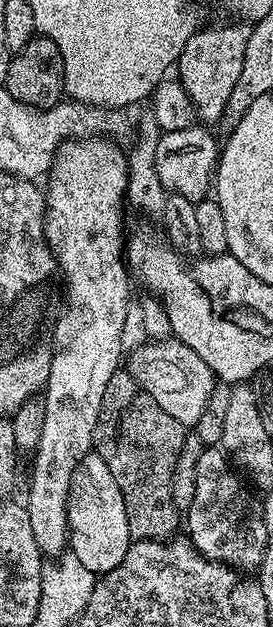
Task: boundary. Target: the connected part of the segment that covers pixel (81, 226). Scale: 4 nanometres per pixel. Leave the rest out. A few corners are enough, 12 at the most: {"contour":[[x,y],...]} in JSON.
{"contour":[[62,144],[46,240],[86,314],[57,340],[24,498],[46,557],[67,550],[132,305],[127,152]]}

